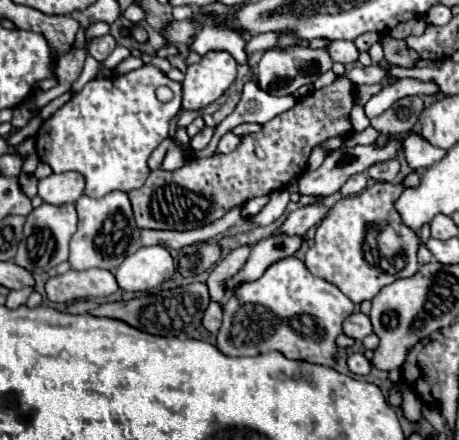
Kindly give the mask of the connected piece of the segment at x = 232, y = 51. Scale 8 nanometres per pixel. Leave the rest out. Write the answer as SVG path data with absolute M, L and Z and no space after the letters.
M207 25L203 27L191 45L191 51L205 55L209 51L227 51L237 63L247 63L247 55L243 51L245 35L235 29L227 29L223 25Z

